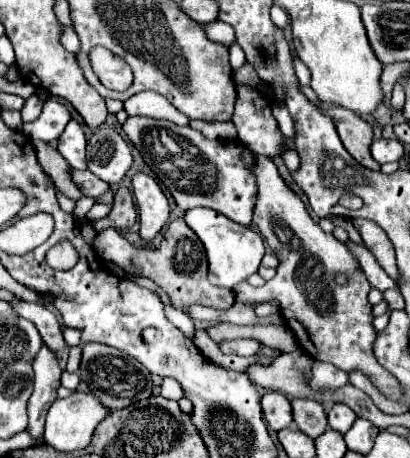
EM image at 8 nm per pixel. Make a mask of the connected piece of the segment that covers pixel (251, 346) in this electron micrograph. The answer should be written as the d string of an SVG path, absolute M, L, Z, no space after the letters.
M238 339L238 341L222 341L222 343L218 343L218 347L226 355L234 353L240 357L252 357L258 351L260 343L254 339Z

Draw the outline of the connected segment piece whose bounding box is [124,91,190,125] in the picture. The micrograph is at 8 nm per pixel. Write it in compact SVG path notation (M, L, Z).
M152 91L132 95L124 103L124 109L128 115L148 115L154 119L168 119L168 121L174 121L176 125L188 125L190 123L190 117L180 113L164 97L160 97L158 93L152 93Z

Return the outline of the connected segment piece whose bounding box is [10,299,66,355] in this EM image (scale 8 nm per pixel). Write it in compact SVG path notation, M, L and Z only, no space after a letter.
M16 299L16 301L10 301L12 309L16 315L32 321L36 325L36 329L40 331L44 343L48 345L48 349L58 355L64 347L66 347L66 341L62 337L62 331L60 331L60 323L58 323L58 317L48 311L44 305L38 305L38 303L28 303L28 301L22 301L22 299Z

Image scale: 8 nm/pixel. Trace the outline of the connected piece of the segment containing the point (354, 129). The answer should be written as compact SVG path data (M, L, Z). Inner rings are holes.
M330 109L324 113L336 121L336 129L338 129L338 135L340 135L346 151L366 169L380 171L380 163L376 163L370 155L370 145L374 139L372 127L360 115L348 111L348 109Z

